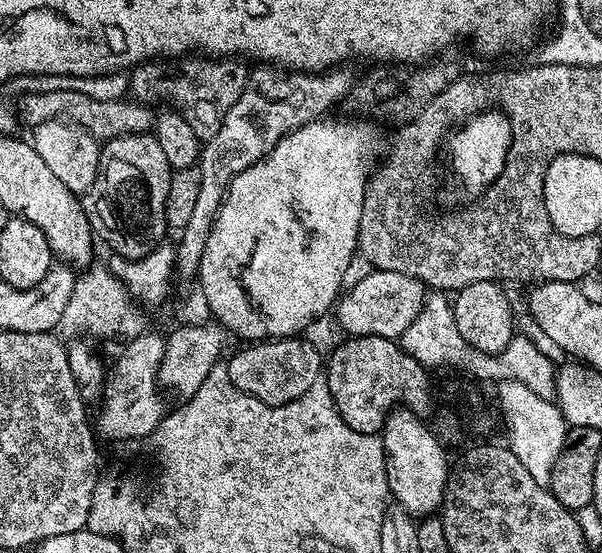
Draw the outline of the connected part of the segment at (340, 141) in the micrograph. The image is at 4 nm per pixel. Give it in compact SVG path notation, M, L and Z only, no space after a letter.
M323 118L320 120L314 120L311 122L311 124L300 126L296 130L292 130L291 132L289 132L287 136L283 136L279 144L275 148L273 148L273 150L269 152L269 154L265 156L263 160L257 160L257 162L254 163L252 166L248 166L248 170L238 172L236 173L236 175L234 175L234 180L230 183L230 189L226 191L224 202L222 203L222 205L220 206L220 210L216 214L212 230L208 234L208 242L204 246L204 258L200 262L200 266L198 267L198 274L196 277L197 283L200 285L201 290L204 292L204 295L208 300L211 317L213 317L213 319L217 321L217 323L221 324L231 337L239 336L239 338L242 339L242 342L261 342L264 340L280 340L288 336L298 336L299 334L305 333L302 331L304 331L305 328L313 322L313 320L320 319L321 316L329 310L329 308L331 311L331 309L335 307L336 301L339 299L340 293L343 291L342 279L344 278L344 270L348 270L348 262L352 262L352 258L358 252L358 227L360 226L360 210L364 206L364 194L366 193L366 182L368 179L368 167L366 168L366 160L362 156L368 155L369 152L373 150L374 139L376 139L378 136L377 130L373 128L373 126L375 127L373 123L363 122L361 119L358 118L350 119L354 120L330 121L330 118Z

